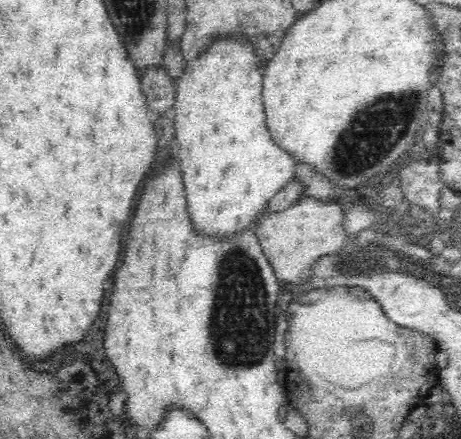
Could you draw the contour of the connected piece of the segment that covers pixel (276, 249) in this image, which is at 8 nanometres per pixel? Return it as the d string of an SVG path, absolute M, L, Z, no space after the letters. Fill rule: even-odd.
M302 198L282 212L263 213L258 216L253 231L260 248L272 266L278 280L297 288L311 280L316 274L315 266L326 256L337 255L347 242L344 223L347 218L344 210L332 200L326 203Z

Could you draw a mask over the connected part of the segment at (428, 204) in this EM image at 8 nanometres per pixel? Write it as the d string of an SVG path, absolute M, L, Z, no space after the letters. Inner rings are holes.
M419 157L410 166L402 168L397 174L398 186L405 201L438 214L440 209L440 190L445 184L439 174L440 161L436 157Z

